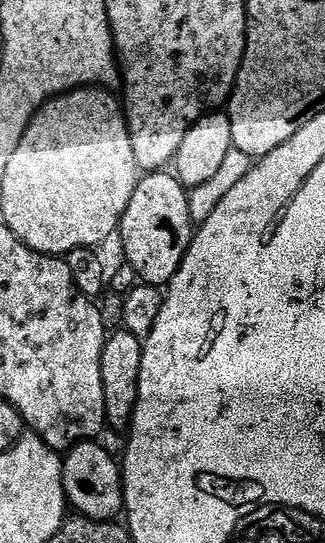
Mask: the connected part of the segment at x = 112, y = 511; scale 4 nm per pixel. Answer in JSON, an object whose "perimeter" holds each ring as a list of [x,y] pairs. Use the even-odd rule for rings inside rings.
{"perimeter":[[[86,442],[76,444],[64,453],[61,465],[63,474],[63,486],[65,487],[65,499],[70,505],[77,507],[76,511],[84,516],[86,520],[99,520],[102,522],[113,522],[122,515],[125,507],[125,487],[121,485],[121,465],[118,457],[113,457],[101,442]]]}

